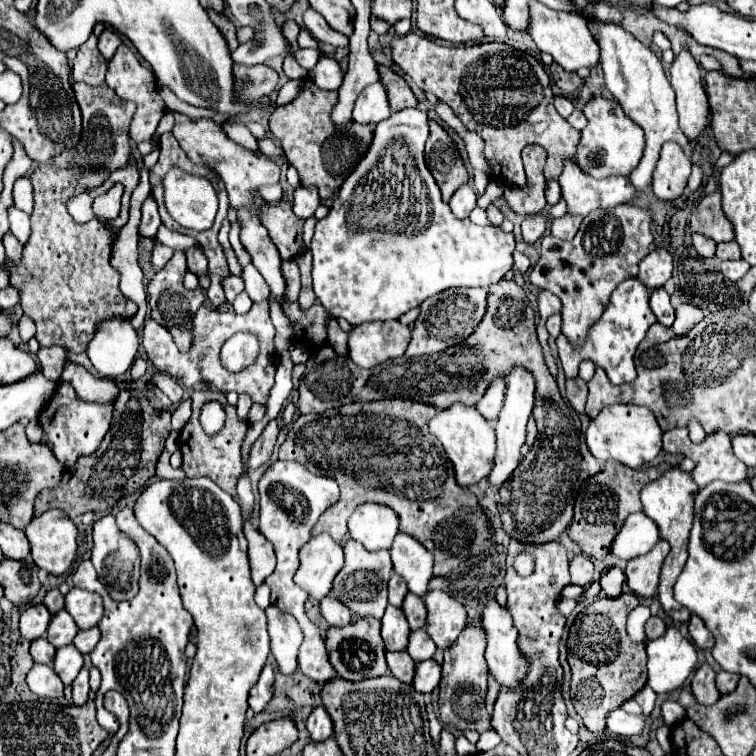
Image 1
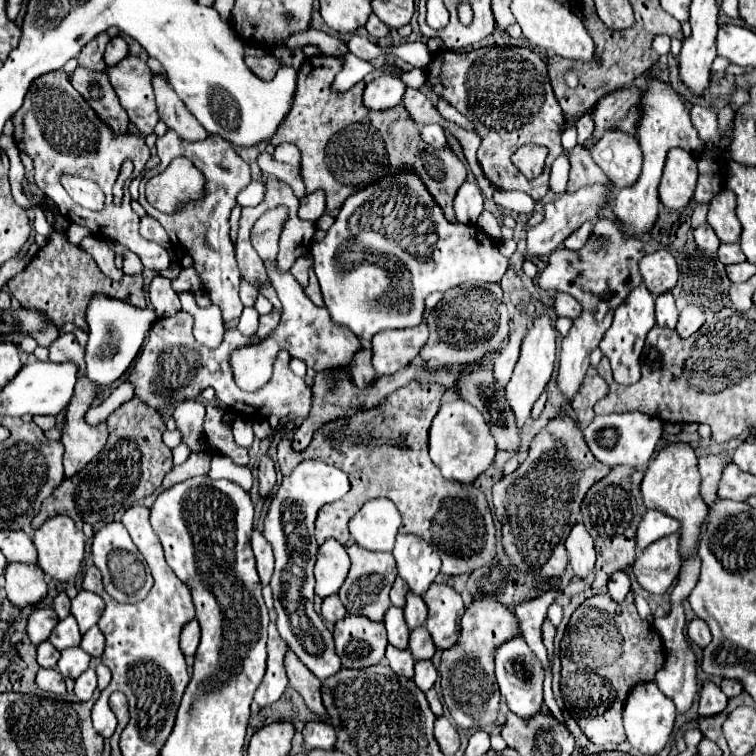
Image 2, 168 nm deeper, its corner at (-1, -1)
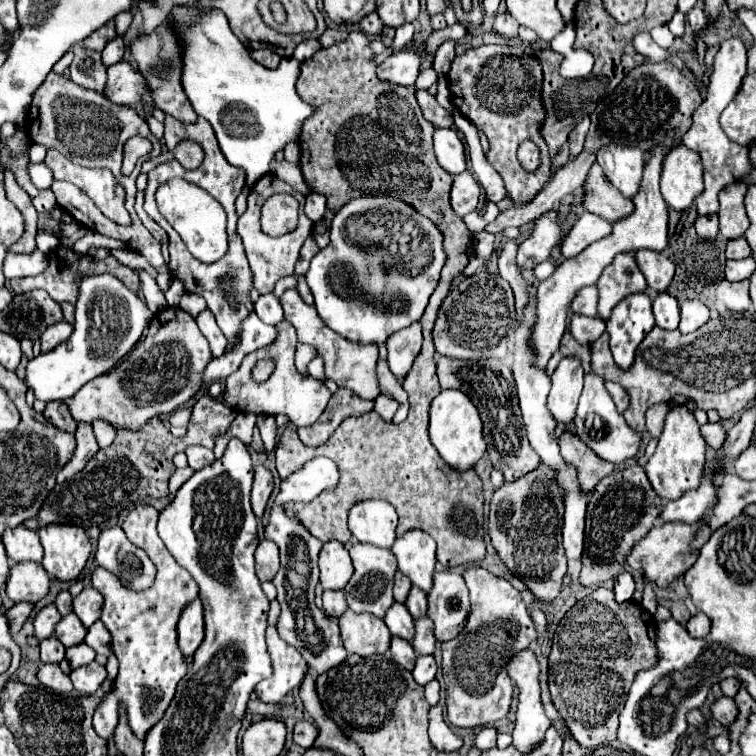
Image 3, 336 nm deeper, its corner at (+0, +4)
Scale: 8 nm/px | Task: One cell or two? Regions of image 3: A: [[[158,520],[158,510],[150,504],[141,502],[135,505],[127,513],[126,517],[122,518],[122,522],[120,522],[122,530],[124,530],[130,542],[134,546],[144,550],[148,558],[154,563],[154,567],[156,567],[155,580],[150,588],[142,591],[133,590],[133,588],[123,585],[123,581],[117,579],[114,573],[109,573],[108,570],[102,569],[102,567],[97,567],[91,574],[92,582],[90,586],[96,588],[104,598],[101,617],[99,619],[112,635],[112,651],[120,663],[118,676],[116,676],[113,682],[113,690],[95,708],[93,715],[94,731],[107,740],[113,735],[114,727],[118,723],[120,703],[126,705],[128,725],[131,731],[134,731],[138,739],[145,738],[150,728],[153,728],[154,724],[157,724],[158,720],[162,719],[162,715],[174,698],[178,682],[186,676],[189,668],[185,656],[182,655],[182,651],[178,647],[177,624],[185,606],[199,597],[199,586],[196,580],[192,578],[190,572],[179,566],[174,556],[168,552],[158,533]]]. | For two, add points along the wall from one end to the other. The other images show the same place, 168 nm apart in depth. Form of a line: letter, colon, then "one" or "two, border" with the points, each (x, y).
A: one

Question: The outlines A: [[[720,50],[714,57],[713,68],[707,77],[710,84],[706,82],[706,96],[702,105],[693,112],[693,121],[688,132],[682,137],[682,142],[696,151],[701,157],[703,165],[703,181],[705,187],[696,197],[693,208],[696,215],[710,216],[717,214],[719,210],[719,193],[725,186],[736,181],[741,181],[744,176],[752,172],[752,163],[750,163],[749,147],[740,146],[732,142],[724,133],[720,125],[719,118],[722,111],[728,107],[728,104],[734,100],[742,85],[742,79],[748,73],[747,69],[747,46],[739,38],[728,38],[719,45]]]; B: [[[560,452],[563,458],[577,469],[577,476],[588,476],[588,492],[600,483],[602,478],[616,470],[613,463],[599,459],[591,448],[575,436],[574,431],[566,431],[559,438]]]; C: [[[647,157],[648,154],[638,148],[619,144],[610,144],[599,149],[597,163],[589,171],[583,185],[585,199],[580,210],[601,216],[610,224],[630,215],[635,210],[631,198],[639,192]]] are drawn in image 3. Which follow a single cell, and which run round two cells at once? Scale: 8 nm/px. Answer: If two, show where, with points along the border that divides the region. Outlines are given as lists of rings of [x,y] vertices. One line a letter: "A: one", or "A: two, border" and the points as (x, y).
A: one
B: one
C: two, border (597, 162), (606, 178), (623, 195), (630, 199)

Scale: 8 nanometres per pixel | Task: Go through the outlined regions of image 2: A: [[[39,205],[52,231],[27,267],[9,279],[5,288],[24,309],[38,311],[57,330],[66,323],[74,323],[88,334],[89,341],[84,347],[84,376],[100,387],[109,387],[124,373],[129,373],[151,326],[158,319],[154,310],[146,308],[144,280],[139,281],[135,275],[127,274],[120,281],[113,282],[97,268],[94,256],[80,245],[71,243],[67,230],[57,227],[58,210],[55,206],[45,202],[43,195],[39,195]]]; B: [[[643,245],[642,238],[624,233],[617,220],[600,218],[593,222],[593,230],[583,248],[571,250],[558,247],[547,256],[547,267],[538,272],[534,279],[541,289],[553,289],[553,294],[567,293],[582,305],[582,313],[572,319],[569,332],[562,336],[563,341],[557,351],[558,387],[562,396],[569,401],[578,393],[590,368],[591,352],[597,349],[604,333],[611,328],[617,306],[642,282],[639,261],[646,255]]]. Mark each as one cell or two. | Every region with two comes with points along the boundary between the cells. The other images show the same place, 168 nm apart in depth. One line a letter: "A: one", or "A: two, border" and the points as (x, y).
A: two, border (145, 308), (105, 294), (96, 294), (85, 310), (88, 333)
B: one

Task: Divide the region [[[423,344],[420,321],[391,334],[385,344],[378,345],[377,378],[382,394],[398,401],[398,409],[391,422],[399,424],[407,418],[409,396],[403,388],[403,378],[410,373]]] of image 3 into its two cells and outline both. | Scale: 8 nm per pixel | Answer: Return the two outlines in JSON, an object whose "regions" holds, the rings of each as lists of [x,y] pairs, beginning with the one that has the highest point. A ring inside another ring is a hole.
{"regions":[[[[420,321],[391,334],[386,341],[387,364],[397,378],[403,380],[410,373],[423,344]]],[[[380,344],[378,347],[379,360],[377,363],[377,378],[379,380],[380,391],[382,394],[389,396],[389,398],[398,401],[399,406],[391,422],[399,424],[399,422],[404,421],[408,416],[409,396],[404,391],[403,381],[390,371],[389,364],[387,364],[387,346]]]]}

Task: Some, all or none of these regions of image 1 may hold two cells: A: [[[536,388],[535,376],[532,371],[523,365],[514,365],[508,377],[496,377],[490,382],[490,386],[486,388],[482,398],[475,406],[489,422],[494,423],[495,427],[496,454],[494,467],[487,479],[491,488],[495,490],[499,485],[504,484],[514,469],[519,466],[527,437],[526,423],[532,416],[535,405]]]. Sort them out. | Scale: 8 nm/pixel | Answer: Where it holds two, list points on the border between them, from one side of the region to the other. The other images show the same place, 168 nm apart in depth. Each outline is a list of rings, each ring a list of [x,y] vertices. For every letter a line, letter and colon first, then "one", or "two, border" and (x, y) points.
A: two, border (506, 378), (504, 399), (495, 422)

